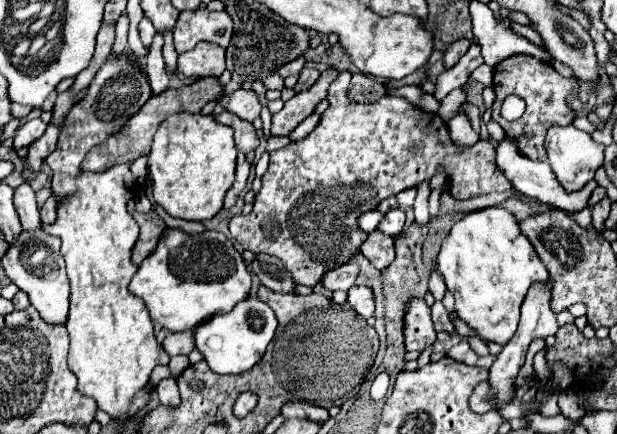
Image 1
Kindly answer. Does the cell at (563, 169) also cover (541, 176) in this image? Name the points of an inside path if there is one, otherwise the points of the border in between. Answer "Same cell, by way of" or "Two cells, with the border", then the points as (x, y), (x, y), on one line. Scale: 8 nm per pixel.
Two cells, with the border (547, 161), (558, 184), (569, 193), (581, 190), (587, 183), (590, 183), (590, 180), (594, 179)

